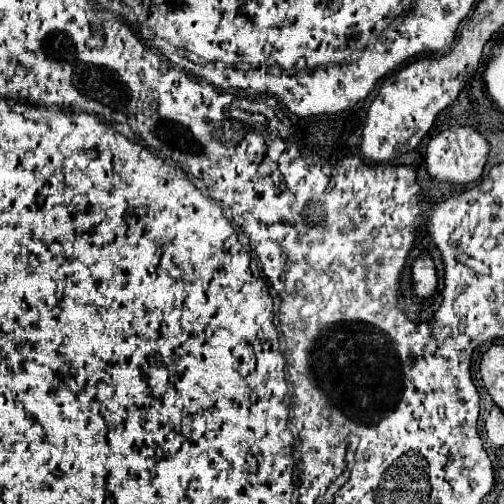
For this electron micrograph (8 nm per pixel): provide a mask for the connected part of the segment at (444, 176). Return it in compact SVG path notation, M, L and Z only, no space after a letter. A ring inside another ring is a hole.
M456 125L432 137L432 141L428 143L428 151L426 151L426 167L428 167L430 177L434 177L436 181L452 183L452 185L474 183L480 179L484 171L484 165L488 161L488 151L490 151L490 145L484 139L484 135L480 135L476 129L468 125L464 127Z

